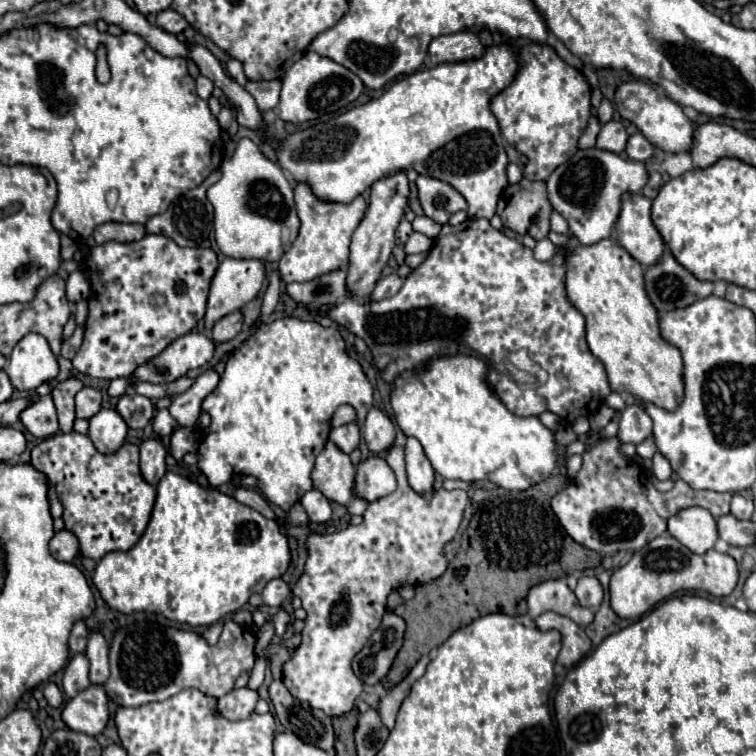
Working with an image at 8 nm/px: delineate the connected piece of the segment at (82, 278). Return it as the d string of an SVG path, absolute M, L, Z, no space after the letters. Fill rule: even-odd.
M76 270L66 280L66 296L70 302L78 302L90 296L90 282L82 270Z

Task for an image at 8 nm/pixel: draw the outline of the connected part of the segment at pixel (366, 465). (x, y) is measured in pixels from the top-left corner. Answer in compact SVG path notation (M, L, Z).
M372 456L356 466L354 482L354 496L364 498L366 502L374 502L396 490L394 472L388 468L386 460L378 456Z

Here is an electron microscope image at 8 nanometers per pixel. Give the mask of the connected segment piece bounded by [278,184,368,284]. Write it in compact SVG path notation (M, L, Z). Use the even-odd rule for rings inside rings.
M296 184L294 188L294 198L296 198L296 208L298 208L298 218L302 222L300 226L300 236L292 244L292 248L280 258L280 278L290 284L290 282L308 282L314 278L320 278L328 272L340 270L348 264L348 244L350 236L360 224L360 220L366 214L366 200L358 196L350 204L334 204L334 202L324 202L318 200L312 190L306 184Z

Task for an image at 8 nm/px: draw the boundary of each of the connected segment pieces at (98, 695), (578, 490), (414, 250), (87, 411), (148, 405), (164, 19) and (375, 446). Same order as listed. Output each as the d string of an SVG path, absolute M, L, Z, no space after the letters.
M88 686L76 698L68 700L62 710L62 720L74 730L88 736L98 736L110 718L108 696L102 686Z
M618 438L596 442L586 454L580 472L572 478L570 486L552 498L552 510L564 530L582 546L598 554L614 554L618 550L640 550L656 536L666 536L666 522L676 512L700 506L720 518L730 512L732 494L714 490L692 490L684 480L676 480L670 492L658 492L650 482L640 476L640 468L630 464L620 454Z
M414 232L414 234L410 236L410 240L406 242L404 250L406 250L408 254L420 254L420 252L428 252L428 250L432 248L432 244L434 244L432 238L428 238L428 236L420 234L420 232Z
M82 388L78 394L76 394L76 416L78 418L92 418L100 412L102 408L102 396L98 390L94 388Z
M134 394L134 396L120 396L118 404L116 404L116 412L124 418L124 422L134 428L134 430L142 430L154 416L154 406L146 396Z
M168 8L168 10L164 10L164 12L160 12L156 16L156 26L170 32L170 34L180 34L188 26L188 22L176 10Z
M372 408L368 412L366 422L362 426L362 434L364 434L368 450L374 452L374 454L384 452L394 444L394 424L378 408Z

